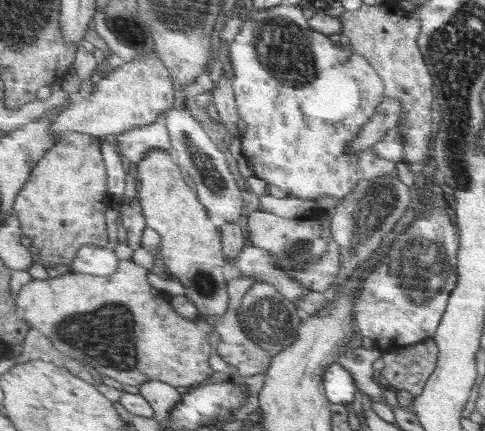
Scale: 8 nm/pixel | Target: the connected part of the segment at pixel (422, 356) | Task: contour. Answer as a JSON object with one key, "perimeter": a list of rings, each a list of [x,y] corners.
{"perimeter":[[[433,339],[386,352],[382,355],[385,363],[384,368],[380,370],[382,382],[390,389],[407,390],[414,397],[419,396],[438,364],[438,356],[438,345]]]}

